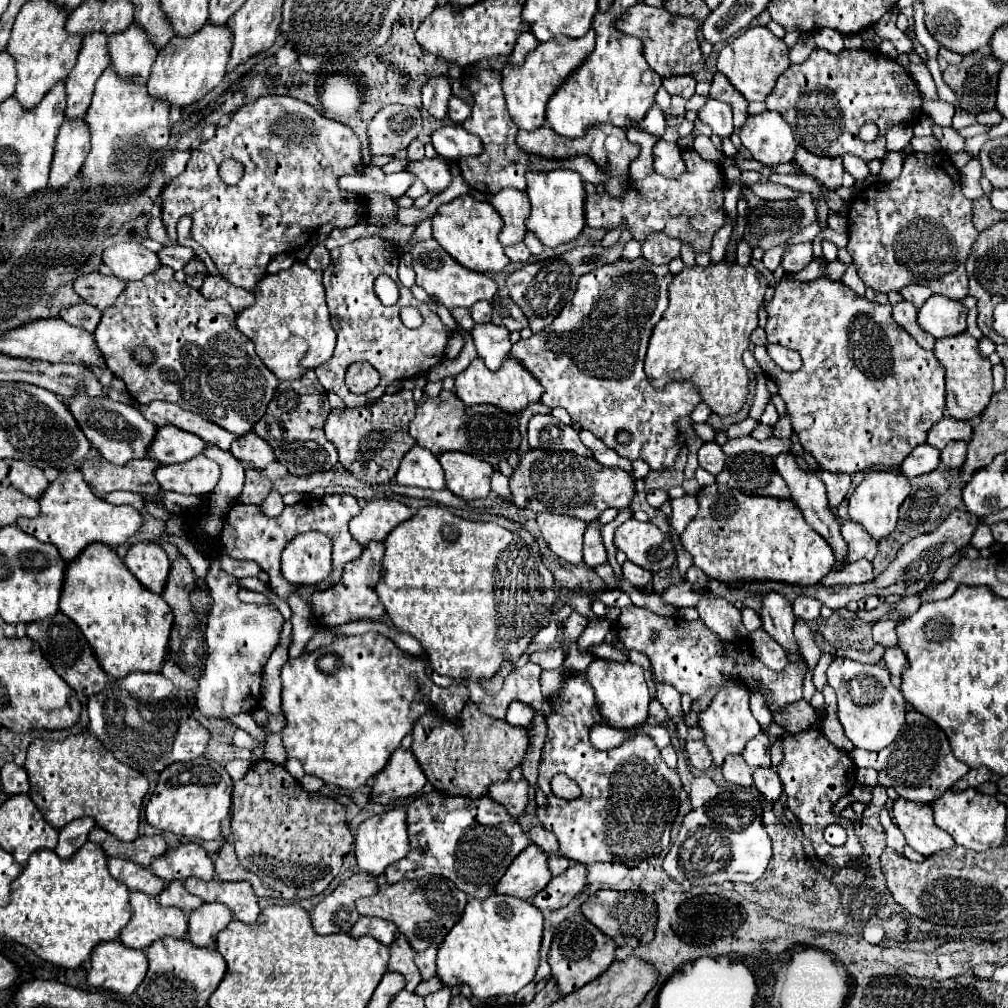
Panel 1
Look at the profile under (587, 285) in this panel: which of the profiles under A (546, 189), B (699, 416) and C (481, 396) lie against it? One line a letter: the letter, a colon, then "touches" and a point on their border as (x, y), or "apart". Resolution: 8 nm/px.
A: apart
B: touches (694, 408)
C: touches (531, 374)

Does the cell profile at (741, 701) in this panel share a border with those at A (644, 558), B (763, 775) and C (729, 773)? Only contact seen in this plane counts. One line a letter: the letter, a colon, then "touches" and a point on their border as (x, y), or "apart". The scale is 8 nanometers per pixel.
A: apart
B: apart
C: touches (729, 754)

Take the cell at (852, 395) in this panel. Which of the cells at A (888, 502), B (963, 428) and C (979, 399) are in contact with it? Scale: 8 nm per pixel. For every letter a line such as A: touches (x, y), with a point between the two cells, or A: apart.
A: touches (881, 467)
B: touches (931, 427)
C: touches (944, 378)

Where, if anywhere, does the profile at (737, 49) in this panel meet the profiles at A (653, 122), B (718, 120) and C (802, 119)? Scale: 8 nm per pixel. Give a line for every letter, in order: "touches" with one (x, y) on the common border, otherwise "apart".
A: apart
B: apart
C: touches (776, 80)

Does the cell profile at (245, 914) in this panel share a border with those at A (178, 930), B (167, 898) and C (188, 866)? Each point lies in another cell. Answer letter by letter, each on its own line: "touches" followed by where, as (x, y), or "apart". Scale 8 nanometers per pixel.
A: apart
B: touches (191, 892)
C: touches (199, 878)

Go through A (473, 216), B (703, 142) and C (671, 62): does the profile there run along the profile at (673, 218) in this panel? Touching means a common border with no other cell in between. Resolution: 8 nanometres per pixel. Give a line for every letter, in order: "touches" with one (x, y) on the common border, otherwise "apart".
A: apart
B: touches (704, 158)
C: apart

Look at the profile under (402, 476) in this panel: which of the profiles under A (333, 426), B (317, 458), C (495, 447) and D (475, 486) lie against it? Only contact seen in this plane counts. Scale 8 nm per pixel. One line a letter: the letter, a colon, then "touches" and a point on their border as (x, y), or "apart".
A: touches (401, 460)
B: apart
C: touches (429, 450)
D: touches (443, 471)

